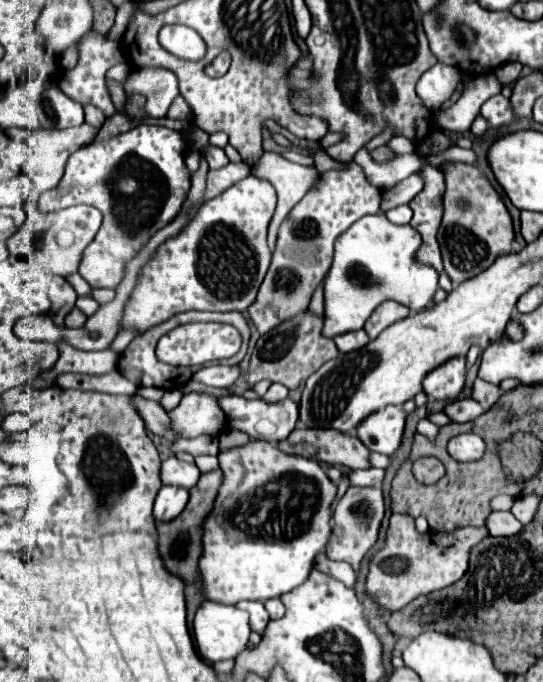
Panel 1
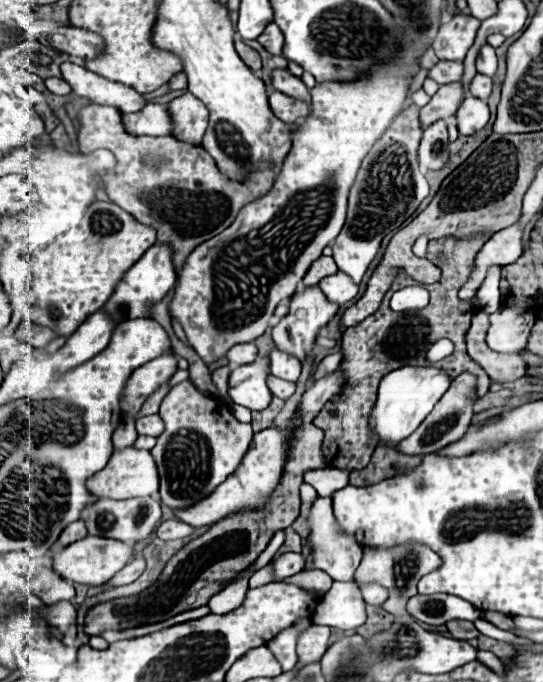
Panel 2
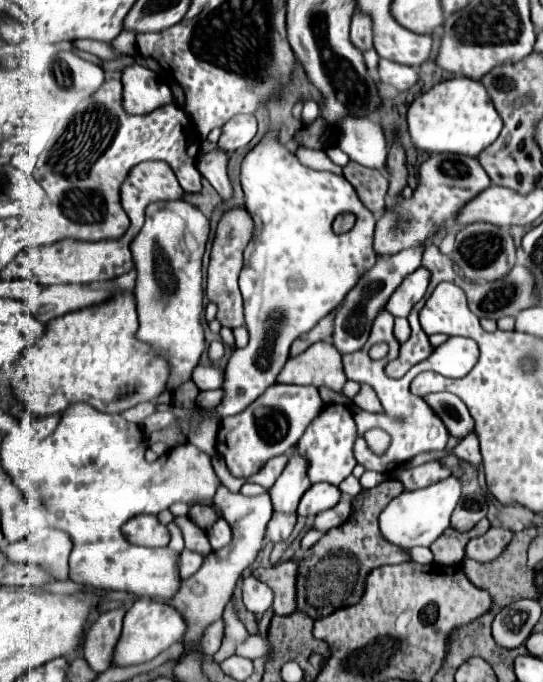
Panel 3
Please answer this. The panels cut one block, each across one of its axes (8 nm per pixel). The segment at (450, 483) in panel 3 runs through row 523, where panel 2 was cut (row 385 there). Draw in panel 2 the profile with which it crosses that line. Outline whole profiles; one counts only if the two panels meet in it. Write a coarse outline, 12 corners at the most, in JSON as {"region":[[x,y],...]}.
{"region":[[404,366],[380,382],[378,440],[410,436],[448,390],[434,366]]}

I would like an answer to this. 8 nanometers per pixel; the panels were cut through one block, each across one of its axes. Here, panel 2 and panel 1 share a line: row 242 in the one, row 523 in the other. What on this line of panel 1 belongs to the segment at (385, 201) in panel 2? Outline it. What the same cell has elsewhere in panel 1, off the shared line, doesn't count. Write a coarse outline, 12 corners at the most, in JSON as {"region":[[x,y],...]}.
{"region":[[348,488],[326,546],[354,566],[376,544],[382,488]]}

